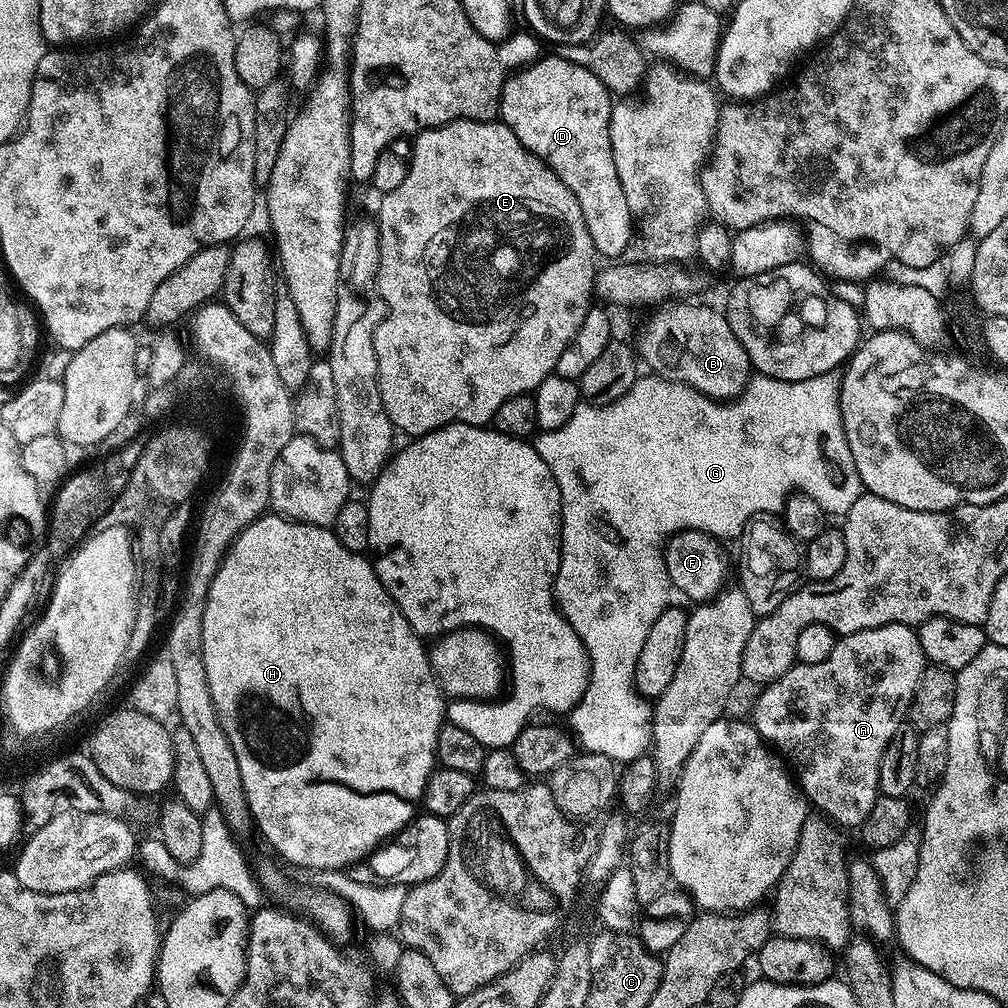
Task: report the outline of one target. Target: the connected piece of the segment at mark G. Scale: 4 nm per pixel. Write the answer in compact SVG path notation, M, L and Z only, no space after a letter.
M836 372L822 374L819 380L806 378L802 382L786 382L756 374L749 380L747 388L731 402L717 402L711 396L695 392L689 384L677 384L655 374L648 374L645 380L644 377L637 379L636 384L630 386L630 390L626 390L626 394L622 394L622 398L618 398L613 404L581 402L574 414L570 414L570 422L566 422L566 426L558 426L558 430L549 432L541 431L535 437L536 453L550 470L560 491L560 565L552 584L554 604L559 615L560 612L564 615L563 623L579 638L584 653L588 655L588 685L579 702L571 709L572 732L584 752L606 754L606 758L611 760L627 762L636 760L651 749L653 705L638 695L634 687L634 670L638 666L638 653L646 642L646 634L650 634L650 626L654 626L658 614L662 614L662 610L670 604L668 571L662 553L662 543L668 537L676 532L706 532L713 538L739 537L748 521L757 519L761 514L783 513L784 502L793 490L805 492L807 496L814 498L814 502L818 502L818 506L822 506L826 514L832 515L833 512L837 518L847 514L850 506L858 502L862 485L854 466L854 458L850 454L850 446L846 442L839 399L840 381Z

